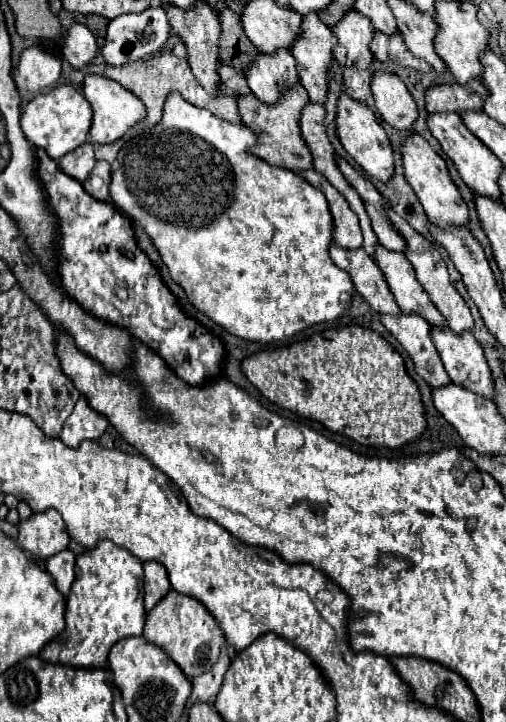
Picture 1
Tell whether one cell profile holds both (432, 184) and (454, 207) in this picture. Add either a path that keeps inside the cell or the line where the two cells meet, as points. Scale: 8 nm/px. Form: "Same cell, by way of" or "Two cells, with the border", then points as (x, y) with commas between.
Same cell, by way of (444, 197)

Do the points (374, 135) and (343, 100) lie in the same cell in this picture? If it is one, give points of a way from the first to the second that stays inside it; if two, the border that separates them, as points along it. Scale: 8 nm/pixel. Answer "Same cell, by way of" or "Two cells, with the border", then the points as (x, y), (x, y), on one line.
Same cell, by way of (360, 130), (356, 114)

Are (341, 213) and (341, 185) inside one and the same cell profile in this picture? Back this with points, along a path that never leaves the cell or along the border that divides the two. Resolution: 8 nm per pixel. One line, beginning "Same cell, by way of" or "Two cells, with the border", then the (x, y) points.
Two cells, with the border (317, 172), (321, 173), (325, 180), (328, 180), (329, 184), (332, 184), (333, 188), (336, 188), (349, 201), (352, 211), (358, 216), (362, 232)

